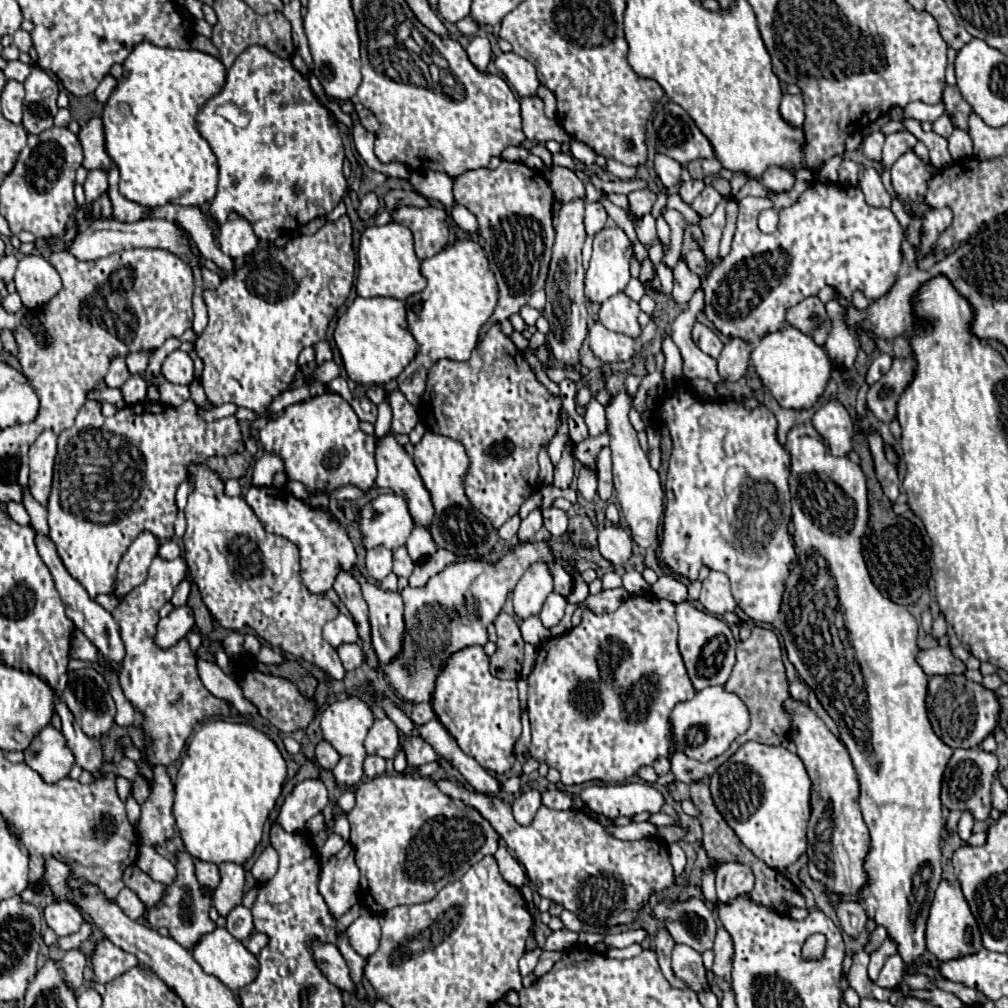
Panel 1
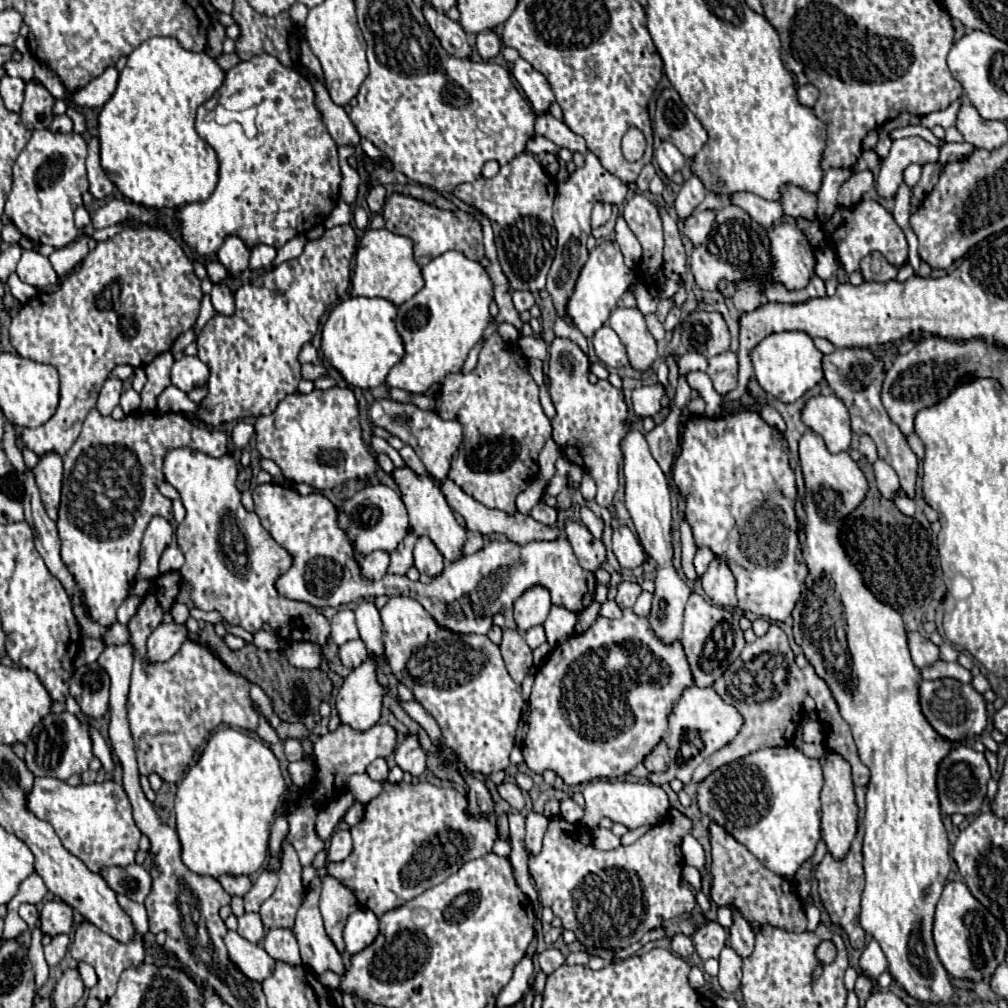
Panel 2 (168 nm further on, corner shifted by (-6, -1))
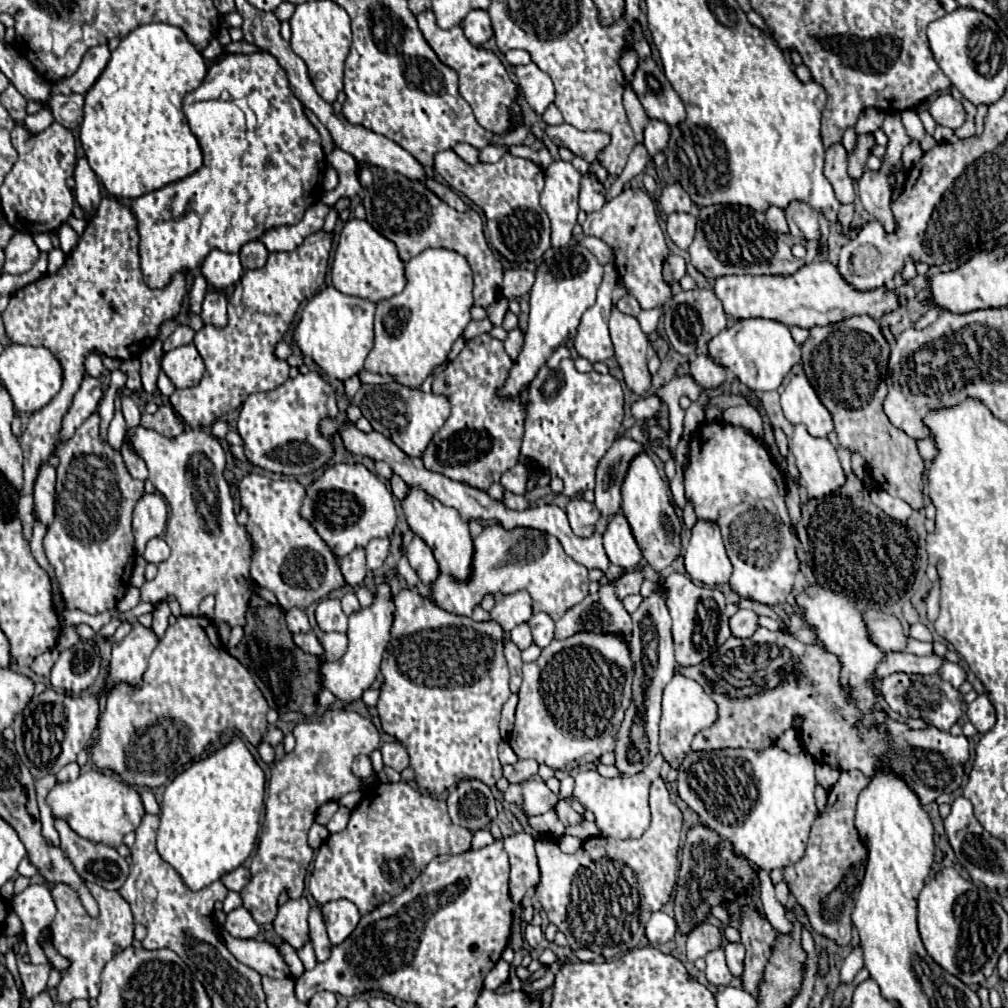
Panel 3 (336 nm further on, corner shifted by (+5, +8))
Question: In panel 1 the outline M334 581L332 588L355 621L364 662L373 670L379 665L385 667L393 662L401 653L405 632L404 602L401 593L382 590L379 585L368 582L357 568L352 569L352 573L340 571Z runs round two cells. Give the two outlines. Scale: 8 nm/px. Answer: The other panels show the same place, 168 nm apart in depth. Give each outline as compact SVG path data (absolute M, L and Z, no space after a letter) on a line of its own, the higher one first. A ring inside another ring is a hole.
M357 568L352 575L359 581L369 609L371 641L382 667L401 653L405 632L404 602L398 591L387 591L372 584Z
M340 571L334 581L332 588L339 595L339 598L341 598L341 603L345 604L345 608L349 611L348 613L352 620L355 621L364 662L375 670L380 663L372 646L369 609L367 602L363 599L359 581L354 578L352 573L347 571Z

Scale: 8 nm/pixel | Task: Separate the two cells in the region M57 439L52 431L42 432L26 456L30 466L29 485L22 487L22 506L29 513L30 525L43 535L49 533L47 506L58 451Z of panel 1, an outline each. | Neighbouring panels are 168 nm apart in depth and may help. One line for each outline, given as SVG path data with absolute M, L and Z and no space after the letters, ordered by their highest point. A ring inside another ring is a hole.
M44 431L30 446L26 460L30 466L28 488L34 500L43 507L48 506L57 457L57 435Z
M28 486L22 487L22 506L24 506L27 513L30 516L30 525L34 527L36 533L43 533L43 535L48 535L49 525L47 518L47 507L39 504L37 500L34 500L31 491L29 491Z

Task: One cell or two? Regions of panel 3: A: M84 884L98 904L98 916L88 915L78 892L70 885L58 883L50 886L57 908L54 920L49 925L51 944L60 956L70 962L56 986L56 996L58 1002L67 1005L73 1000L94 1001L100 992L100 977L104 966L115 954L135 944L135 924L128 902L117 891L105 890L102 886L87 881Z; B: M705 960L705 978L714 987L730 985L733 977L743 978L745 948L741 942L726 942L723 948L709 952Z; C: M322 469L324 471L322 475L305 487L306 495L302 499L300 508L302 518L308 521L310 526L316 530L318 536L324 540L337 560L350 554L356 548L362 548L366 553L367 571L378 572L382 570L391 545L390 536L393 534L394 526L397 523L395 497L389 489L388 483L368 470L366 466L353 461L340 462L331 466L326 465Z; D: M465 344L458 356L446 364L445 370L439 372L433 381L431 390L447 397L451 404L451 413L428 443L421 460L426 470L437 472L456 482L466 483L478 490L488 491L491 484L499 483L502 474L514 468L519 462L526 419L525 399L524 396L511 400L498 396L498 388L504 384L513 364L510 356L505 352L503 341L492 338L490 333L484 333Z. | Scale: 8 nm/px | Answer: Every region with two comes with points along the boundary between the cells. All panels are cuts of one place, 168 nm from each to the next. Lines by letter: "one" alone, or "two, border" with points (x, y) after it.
A: one
B: two, border (723, 948), (727, 967), (733, 976)
C: two, border (389, 538), (373, 538), (362, 548)
D: one

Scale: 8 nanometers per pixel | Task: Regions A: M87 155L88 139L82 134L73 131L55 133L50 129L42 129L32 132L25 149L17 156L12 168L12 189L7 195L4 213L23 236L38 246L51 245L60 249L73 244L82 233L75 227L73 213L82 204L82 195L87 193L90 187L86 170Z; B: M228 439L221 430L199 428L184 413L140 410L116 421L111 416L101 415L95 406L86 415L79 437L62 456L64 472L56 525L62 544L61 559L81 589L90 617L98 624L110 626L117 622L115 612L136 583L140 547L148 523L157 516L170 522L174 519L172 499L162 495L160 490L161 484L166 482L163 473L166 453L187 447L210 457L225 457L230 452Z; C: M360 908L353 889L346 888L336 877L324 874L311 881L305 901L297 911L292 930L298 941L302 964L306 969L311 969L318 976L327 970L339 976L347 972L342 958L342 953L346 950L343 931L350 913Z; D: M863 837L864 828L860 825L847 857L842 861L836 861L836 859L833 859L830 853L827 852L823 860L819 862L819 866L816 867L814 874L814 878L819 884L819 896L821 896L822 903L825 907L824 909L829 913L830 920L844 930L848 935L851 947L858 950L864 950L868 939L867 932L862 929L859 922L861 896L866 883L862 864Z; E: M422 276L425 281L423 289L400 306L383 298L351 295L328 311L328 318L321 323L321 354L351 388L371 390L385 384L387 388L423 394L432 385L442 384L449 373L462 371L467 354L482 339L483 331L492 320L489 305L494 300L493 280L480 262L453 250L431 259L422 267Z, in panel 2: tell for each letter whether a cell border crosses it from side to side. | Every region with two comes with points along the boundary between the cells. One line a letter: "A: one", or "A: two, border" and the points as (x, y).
A: one
B: one
C: two, border (322, 876), (318, 907), (325, 934), (341, 953)
D: one
E: two, border (398, 306), (395, 324), (404, 345), (404, 355), (389, 370), (384, 383)

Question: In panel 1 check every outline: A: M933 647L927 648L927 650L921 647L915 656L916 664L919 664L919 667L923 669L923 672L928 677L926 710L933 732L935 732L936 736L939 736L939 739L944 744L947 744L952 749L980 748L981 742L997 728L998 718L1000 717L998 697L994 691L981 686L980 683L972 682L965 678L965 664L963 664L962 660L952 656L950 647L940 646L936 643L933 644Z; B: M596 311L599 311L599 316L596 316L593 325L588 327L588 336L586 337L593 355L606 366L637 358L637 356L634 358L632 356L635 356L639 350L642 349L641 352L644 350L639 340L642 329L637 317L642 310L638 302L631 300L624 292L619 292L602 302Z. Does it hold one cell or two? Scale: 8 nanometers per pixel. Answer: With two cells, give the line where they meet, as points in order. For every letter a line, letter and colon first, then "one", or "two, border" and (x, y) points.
A: two, border (963, 674), (936, 674), (928, 677)
B: two, border (596, 319), (612, 331), (638, 339)

